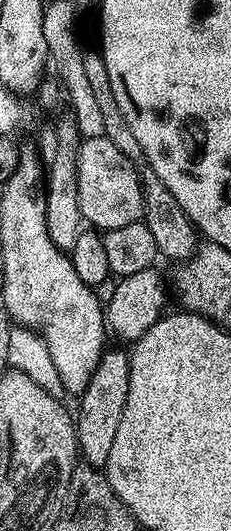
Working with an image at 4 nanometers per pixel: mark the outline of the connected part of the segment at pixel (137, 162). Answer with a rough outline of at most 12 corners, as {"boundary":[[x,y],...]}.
{"boundary":[[100,50],[84,74],[103,117],[103,138],[137,168],[143,221],[158,252],[191,258],[199,232],[155,177],[115,101]]}

